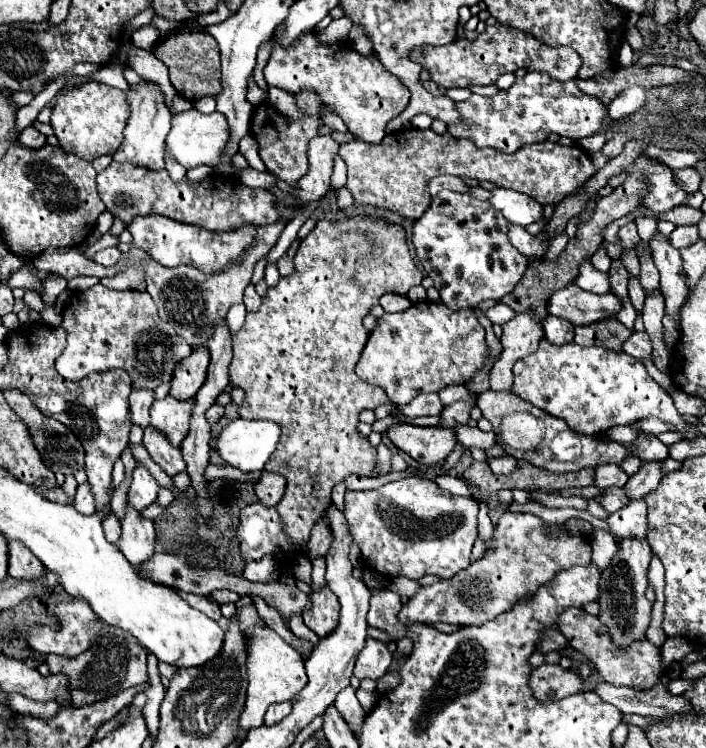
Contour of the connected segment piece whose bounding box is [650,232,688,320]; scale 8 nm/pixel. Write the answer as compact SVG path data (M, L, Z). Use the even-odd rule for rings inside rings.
M658 232L656 238L650 240L650 248L654 264L660 272L660 290L666 298L666 314L670 314L676 320L676 316L680 314L680 306L688 298L688 276L682 266L680 252Z

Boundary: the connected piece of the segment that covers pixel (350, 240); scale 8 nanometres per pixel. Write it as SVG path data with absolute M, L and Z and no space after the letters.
M344 216L340 222L338 220L320 220L316 224L316 228L300 242L300 248L294 256L294 272L290 276L280 278L280 282L272 288L268 288L268 294L262 298L262 306L256 312L248 312L246 314L246 322L244 326L232 334L232 342L234 342L234 358L230 364L230 386L232 388L242 388L246 392L244 404L242 408L238 408L240 418L260 418L260 420L274 420L282 426L282 438L276 446L276 452L272 454L272 458L266 464L268 472L278 472L282 476L286 476L288 484L286 484L286 492L284 498L278 502L276 510L284 522L284 530L288 534L288 540L298 544L308 540L312 526L316 524L316 520L324 514L324 510L332 504L330 492L336 484L340 484L348 474L360 474L360 476L372 476L376 474L376 448L370 444L370 440L366 436L360 436L358 432L358 416L362 410L366 408L376 408L384 402L388 402L388 396L384 394L384 390L380 390L380 386L372 386L364 380L360 380L354 374L354 366L364 350L364 344L368 340L368 330L362 326L362 318L370 312L370 308L374 304L378 304L380 296L384 294L400 294L406 296L408 290L412 286L418 286L422 282L422 272L416 268L412 256L410 256L410 248L406 242L406 232L400 224L390 224L382 218L370 218L370 216Z

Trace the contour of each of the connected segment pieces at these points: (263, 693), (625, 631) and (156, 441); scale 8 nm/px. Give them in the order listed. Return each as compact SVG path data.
M248 606L242 610L240 626L244 634L248 636L248 660L246 660L248 698L246 698L244 712L240 716L240 726L244 730L250 730L264 724L264 714L270 704L292 700L300 692L300 688L306 686L306 670L304 670L302 656L288 642L284 642L284 638L280 638L274 630L270 630L260 620L254 606Z
M626 538L620 540L618 552L612 558L610 566L604 568L602 578L600 578L600 616L598 620L606 624L608 634L612 642L618 648L628 648L634 640L644 640L646 630L650 626L650 616L652 616L652 602L646 598L646 588L648 588L648 564L650 564L652 548L646 540L638 538Z
M146 426L144 428L144 448L150 452L152 460L168 474L174 476L182 470L186 470L186 464L182 460L180 448L172 446L168 442L168 438L164 438L164 434L160 434L160 430L156 430L154 426Z

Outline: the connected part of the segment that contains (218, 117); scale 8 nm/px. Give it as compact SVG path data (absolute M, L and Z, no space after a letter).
M196 108L172 116L172 130L166 138L166 146L170 156L180 162L184 168L196 168L196 166L216 166L220 162L220 154L228 142L228 124L224 114L212 112L204 114Z

